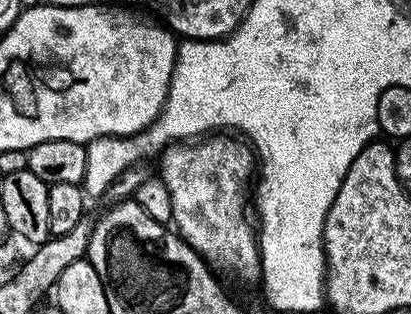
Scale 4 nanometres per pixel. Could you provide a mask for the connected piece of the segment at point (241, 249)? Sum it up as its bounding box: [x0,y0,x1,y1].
[160,135,262,282]

